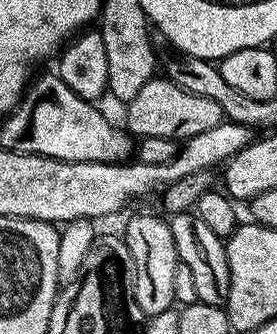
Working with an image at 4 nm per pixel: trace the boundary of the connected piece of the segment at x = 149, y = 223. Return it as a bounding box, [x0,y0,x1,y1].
[123,214,179,316]

